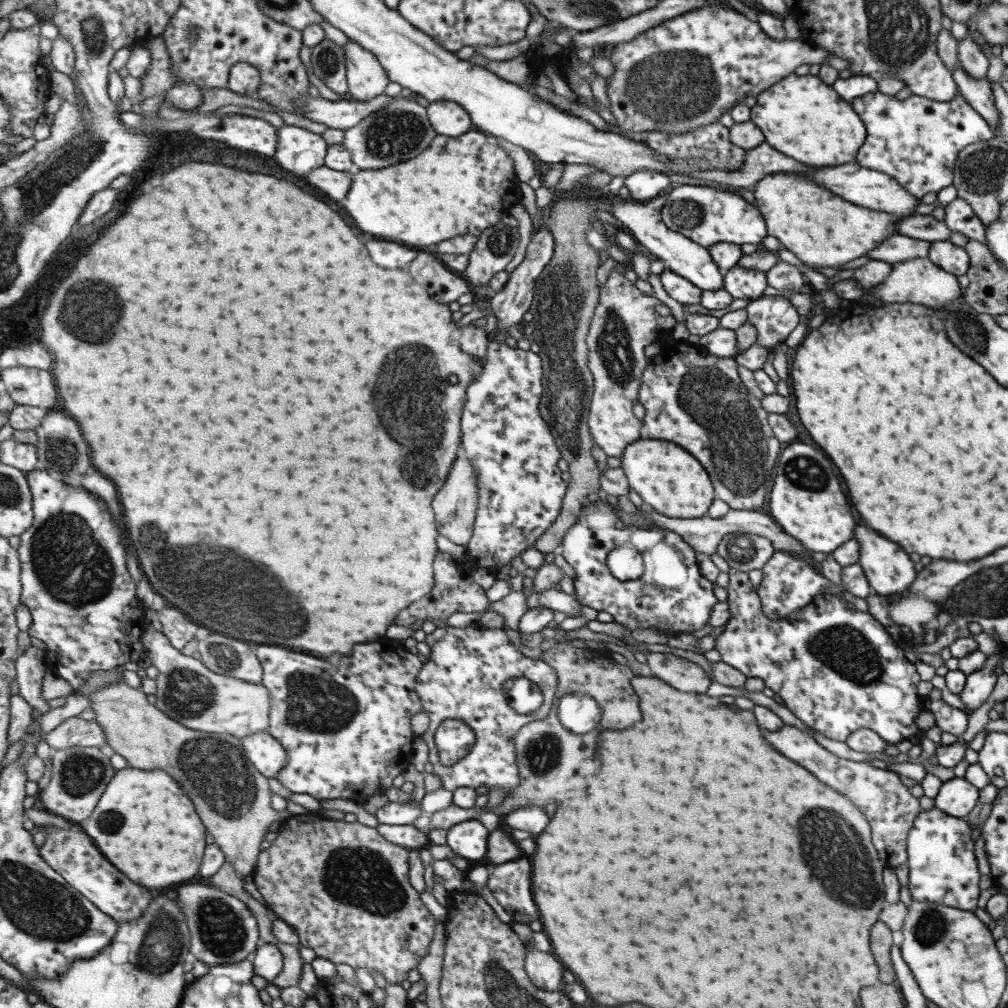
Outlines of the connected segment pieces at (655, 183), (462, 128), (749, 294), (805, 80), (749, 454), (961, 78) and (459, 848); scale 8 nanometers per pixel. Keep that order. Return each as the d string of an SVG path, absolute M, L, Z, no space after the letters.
M638 170L623 180L623 186L629 191L631 200L641 203L661 195L661 190L665 190L669 185L669 178L654 170Z
M439 100L430 103L428 115L438 134L458 137L473 131L475 124L469 112L459 103Z
M732 266L722 275L723 290L731 295L731 298L746 298L748 301L760 297L765 290L766 276L764 272L751 268Z
M788 74L779 84L772 84L756 96L753 107L750 108L750 121L763 132L765 142L777 152L809 166L837 166L851 162L857 154L857 148L864 143L866 130L864 124L847 102L843 102L825 82L815 75L798 76Z
M674 342L648 359L636 400L645 411L641 424L647 429L649 438L669 440L669 443L685 448L709 474L715 498L722 500L733 511L754 511L763 504L765 494L771 488L773 468L783 444L775 440L768 426L768 414L761 408L760 400L753 397L741 383L737 365L734 357L719 358L709 354L699 344Z
M959 64L951 70L952 79L957 90L962 94L966 103L977 111L992 130L998 126L999 113L994 107L994 96L988 78L972 78Z
M479 819L467 820L448 830L447 845L468 862L478 861L488 854L490 834Z

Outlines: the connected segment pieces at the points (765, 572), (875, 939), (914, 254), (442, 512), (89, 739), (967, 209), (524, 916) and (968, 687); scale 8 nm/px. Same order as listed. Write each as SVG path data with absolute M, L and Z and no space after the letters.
M775 550L771 558L761 568L762 579L756 586L756 593L760 598L761 612L772 621L781 620L789 612L803 608L811 602L813 597L819 595L828 595L829 593L837 595L842 599L839 589L831 585L827 579L813 570L810 565L797 556L791 556L782 550Z
M875 922L869 932L869 948L871 948L871 954L877 962L879 980L883 984L889 984L896 977L893 976L893 968L889 962L889 946L892 944L890 929L883 922Z
M895 233L882 240L866 256L871 260L883 260L891 265L911 258L925 258L928 256L929 247L930 242L926 240L917 240Z
M460 453L452 470L449 471L445 488L441 488L441 492L435 494L435 500L431 504L433 512L435 512L437 532L459 547L467 546L474 535L481 498L478 482L479 479L473 462L467 455Z
M79 715L69 717L44 735L52 750L65 750L73 746L99 747L108 750L108 740L103 727L96 721L83 720Z
M959 197L942 206L945 226L950 232L959 232L966 238L986 244L985 227L971 207Z
M525 858L495 865L491 872L488 888L513 923L528 925L531 920L537 920L529 872L529 862Z
M989 655L980 670L966 675L964 687L958 695L962 702L970 708L969 712L983 704L993 690L993 684L995 684L995 678L998 675L993 672L993 669L1000 665L1002 660L1002 658L995 657L995 655Z

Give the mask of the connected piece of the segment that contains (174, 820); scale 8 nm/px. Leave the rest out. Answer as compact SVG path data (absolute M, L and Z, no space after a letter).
M129 766L117 771L95 812L78 825L92 836L101 852L105 852L104 855L109 856L109 860L113 860L121 872L125 872L133 882L143 882L147 888L165 888L183 880L191 880L199 874L207 848L207 828L201 822L193 800L185 794L179 782L163 769L146 771Z

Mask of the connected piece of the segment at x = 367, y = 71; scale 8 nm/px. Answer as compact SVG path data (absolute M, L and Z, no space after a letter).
M349 39L344 47L352 98L367 102L376 96L384 95L391 80L378 57Z

